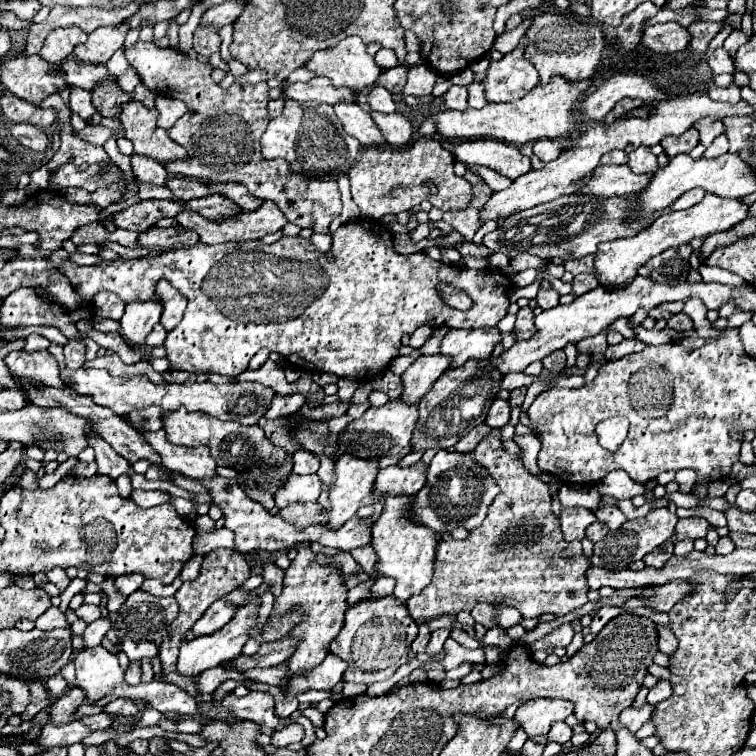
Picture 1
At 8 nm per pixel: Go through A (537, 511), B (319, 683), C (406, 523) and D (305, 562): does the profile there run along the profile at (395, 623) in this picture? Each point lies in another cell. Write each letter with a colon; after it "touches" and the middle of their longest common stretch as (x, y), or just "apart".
A: touches (410, 614)
B: touches (341, 659)
C: touches (398, 599)
D: touches (339, 630)

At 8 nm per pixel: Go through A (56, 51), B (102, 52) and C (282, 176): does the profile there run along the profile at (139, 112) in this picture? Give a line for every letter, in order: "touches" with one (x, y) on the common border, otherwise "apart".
A: apart
B: apart
C: touches (179, 145)

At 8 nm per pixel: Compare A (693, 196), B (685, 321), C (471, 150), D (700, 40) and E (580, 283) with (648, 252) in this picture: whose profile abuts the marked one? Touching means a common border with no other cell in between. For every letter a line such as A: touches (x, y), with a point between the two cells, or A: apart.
A: touches (688, 207)
B: apart
C: apart
D: apart
E: touches (596, 277)

